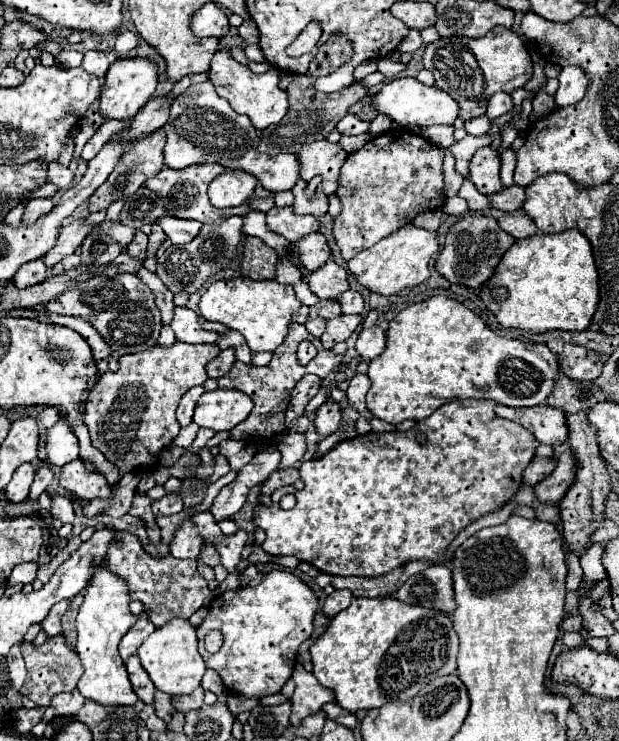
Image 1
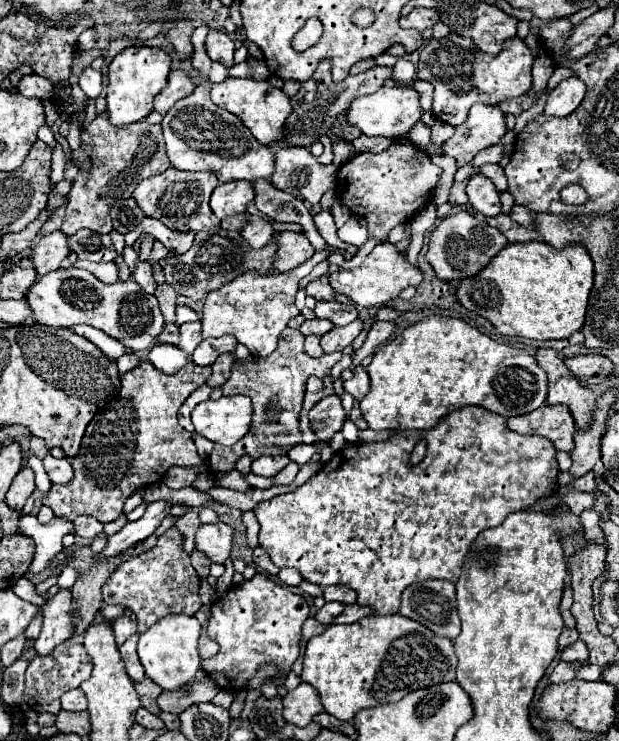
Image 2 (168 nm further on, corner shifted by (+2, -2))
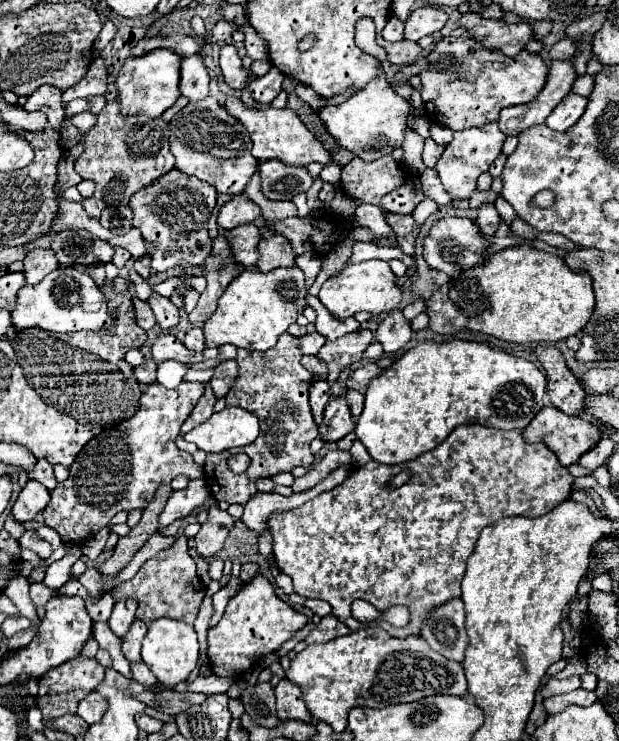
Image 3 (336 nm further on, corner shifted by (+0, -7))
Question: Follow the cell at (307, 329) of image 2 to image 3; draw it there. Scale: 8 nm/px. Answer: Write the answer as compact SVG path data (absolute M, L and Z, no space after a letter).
M318 332L304 334L300 338L300 350L302 350L302 354L316 354L324 346L324 342L326 342L326 338L322 334L318 334Z

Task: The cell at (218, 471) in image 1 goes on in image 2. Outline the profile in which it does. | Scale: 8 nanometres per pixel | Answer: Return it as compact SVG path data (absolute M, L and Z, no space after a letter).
M236 469L230 471L230 473L226 473L226 475L220 479L220 485L222 485L222 487L228 487L228 489L234 489L234 491L242 491L242 493L250 489L250 485L244 481L242 473L238 473Z

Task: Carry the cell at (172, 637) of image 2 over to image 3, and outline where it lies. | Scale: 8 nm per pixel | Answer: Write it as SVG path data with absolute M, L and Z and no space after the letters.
M158 618L158 620L154 620L154 624L150 624L148 634L146 634L144 642L142 642L142 660L164 688L170 690L176 684L186 682L190 672L196 668L196 662L198 662L196 630L190 624L178 622L174 618Z

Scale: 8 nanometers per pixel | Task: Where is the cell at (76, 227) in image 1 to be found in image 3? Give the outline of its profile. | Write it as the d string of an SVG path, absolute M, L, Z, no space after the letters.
M34 248L24 258L24 276L28 284L38 284L44 276L48 276L54 268L58 268L58 258L52 248Z

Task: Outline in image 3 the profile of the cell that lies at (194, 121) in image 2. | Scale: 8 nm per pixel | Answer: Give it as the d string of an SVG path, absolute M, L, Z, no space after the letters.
M212 96L184 106L168 124L170 152L176 158L176 168L188 176L196 176L212 184L218 192L240 194L244 192L250 176L258 170L258 160L252 156L252 140L246 128L230 116Z

